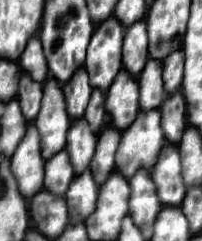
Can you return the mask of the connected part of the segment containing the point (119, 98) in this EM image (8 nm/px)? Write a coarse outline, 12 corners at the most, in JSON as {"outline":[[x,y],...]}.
{"outline":[[121,69],[107,89],[105,109],[119,131],[139,111],[137,79]]}

